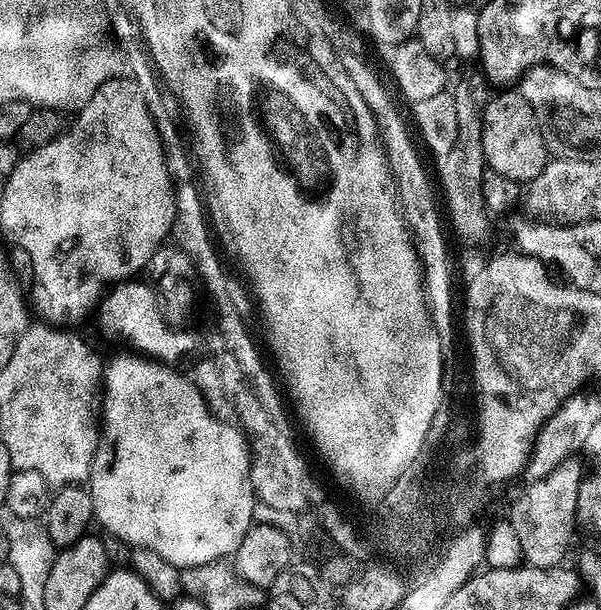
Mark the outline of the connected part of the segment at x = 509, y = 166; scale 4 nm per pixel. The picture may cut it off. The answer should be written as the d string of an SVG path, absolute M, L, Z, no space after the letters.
M502 90L482 108L482 149L487 168L519 182L529 182L544 171L548 163L546 143L532 106L521 91Z

